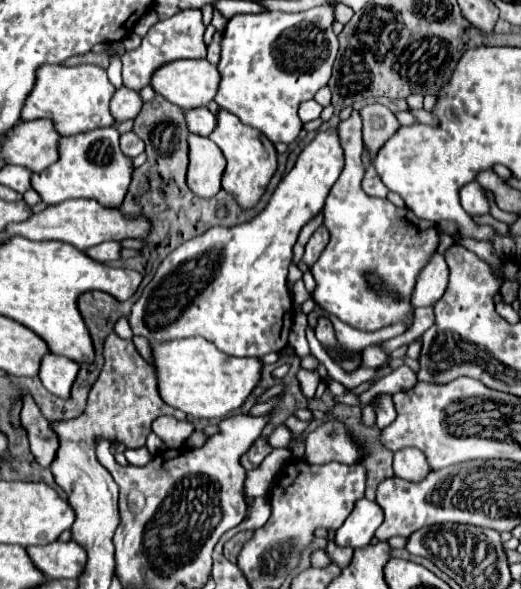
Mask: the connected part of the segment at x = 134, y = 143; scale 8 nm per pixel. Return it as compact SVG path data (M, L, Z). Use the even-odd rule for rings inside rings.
M127 132L121 136L119 140L121 144L121 152L127 156L127 158L137 158L143 150L145 150L145 144L141 142L141 138L135 138L133 132Z

